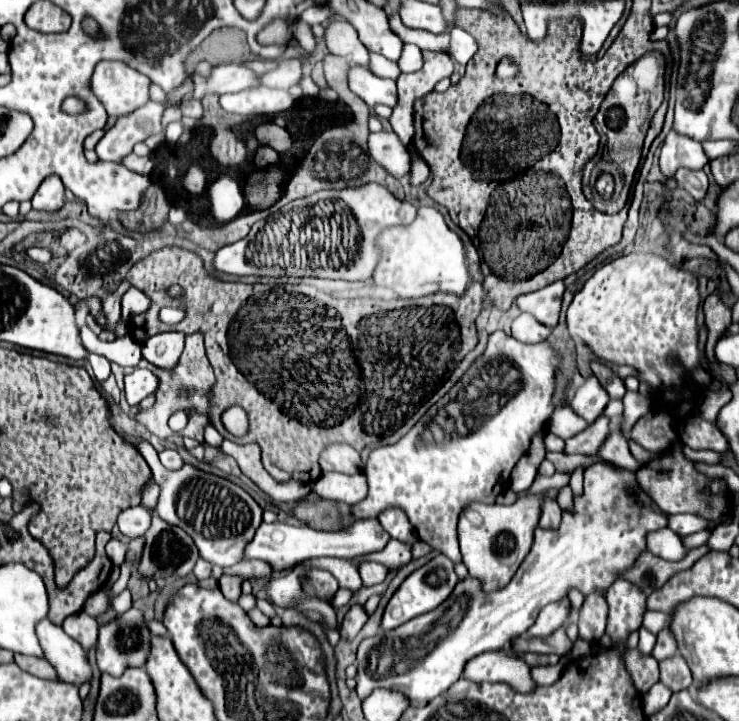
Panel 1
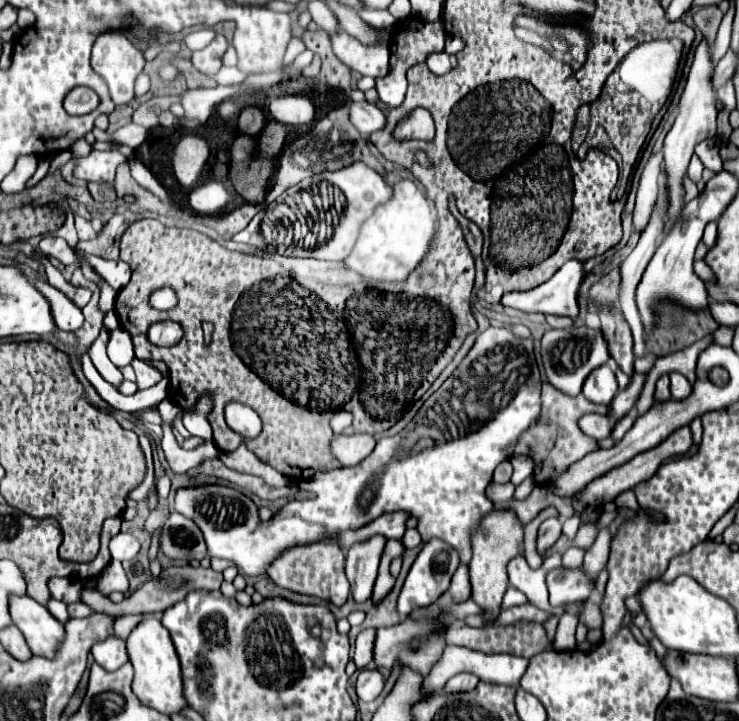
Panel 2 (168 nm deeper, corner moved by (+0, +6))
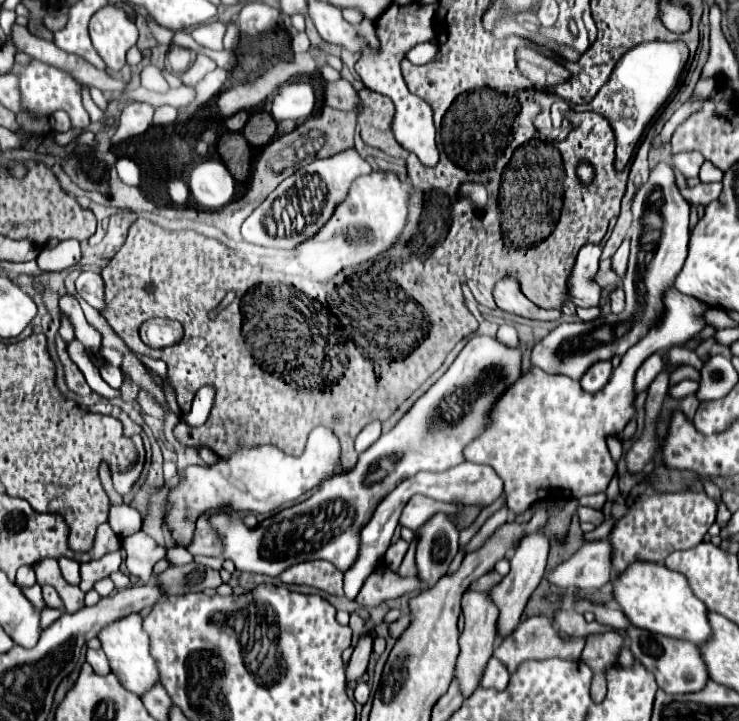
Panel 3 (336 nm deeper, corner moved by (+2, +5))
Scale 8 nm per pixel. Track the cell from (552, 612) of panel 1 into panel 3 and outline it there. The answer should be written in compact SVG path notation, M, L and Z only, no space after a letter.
M593 541L593 545L583 545L577 553L573 553L567 561L563 561L561 565L553 567L551 571L547 571L545 579L559 587L559 589L581 589L581 591L593 591L593 589L601 589L603 585L607 585L611 581L611 549L609 549L609 541Z

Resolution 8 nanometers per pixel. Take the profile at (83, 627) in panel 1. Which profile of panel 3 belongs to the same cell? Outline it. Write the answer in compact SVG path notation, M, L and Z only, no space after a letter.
M35 583L35 585L29 587L29 589L23 589L23 593L25 593L25 597L27 597L39 611L47 607L45 601L43 601L43 597L41 597L41 585L39 585L39 583Z

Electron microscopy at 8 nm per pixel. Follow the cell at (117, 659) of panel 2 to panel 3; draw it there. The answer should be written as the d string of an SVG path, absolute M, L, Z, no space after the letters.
M87 649L87 663L95 669L97 675L109 675L111 673L109 659L105 657L105 653L101 653L101 649Z

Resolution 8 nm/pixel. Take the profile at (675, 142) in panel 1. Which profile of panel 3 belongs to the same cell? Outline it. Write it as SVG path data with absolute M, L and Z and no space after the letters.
M705 161L705 163L701 165L701 181L703 181L703 183L723 181L723 171L717 169L711 161Z

